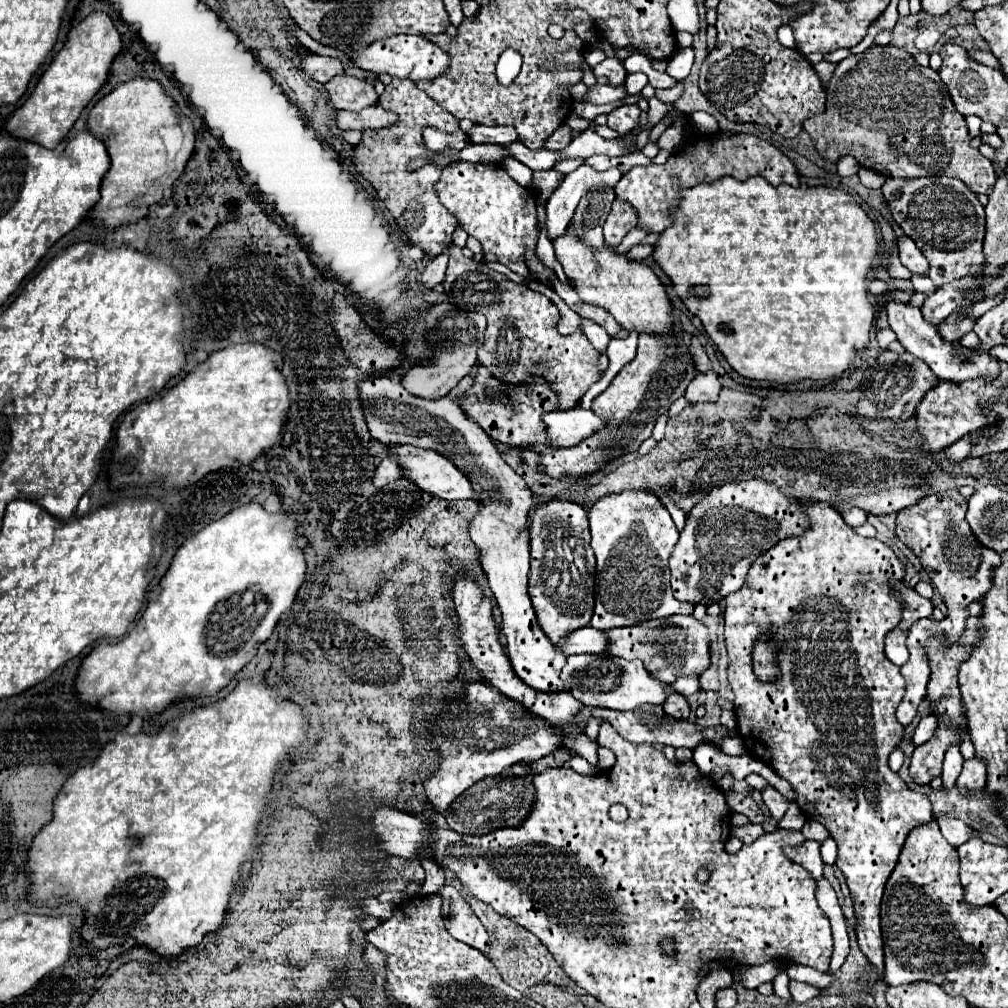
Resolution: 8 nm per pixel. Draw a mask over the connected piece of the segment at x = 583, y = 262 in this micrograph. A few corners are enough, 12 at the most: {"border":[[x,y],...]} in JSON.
{"border":[[570,231],[554,251],[584,303],[628,333],[674,341],[674,317],[648,265]]}

